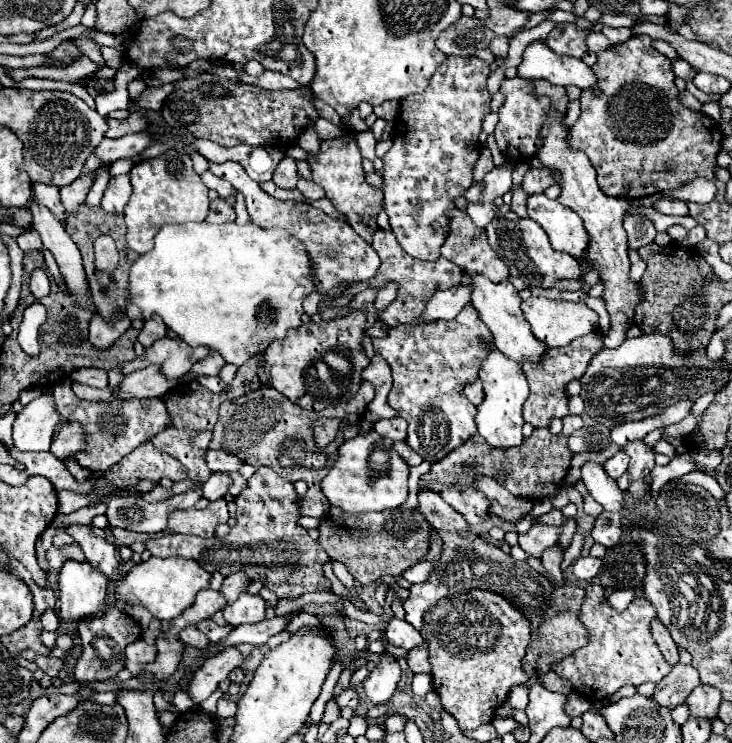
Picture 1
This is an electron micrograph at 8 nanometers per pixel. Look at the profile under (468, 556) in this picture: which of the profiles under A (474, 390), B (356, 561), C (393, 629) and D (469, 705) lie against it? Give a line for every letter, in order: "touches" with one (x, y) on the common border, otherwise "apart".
A: apart
B: touches (424, 518)
C: touches (411, 624)
D: touches (484, 589)

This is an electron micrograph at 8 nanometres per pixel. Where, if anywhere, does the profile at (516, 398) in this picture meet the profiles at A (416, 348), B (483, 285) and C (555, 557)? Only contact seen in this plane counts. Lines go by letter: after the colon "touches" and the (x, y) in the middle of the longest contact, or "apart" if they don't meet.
A: touches (481, 359)
B: touches (505, 354)
C: apart

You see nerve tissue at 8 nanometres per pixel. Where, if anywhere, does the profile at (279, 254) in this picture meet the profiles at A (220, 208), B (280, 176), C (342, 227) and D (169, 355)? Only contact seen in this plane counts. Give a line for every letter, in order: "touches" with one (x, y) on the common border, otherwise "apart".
A: touches (218, 223)
B: apart
C: touches (295, 238)
D: touches (191, 345)

